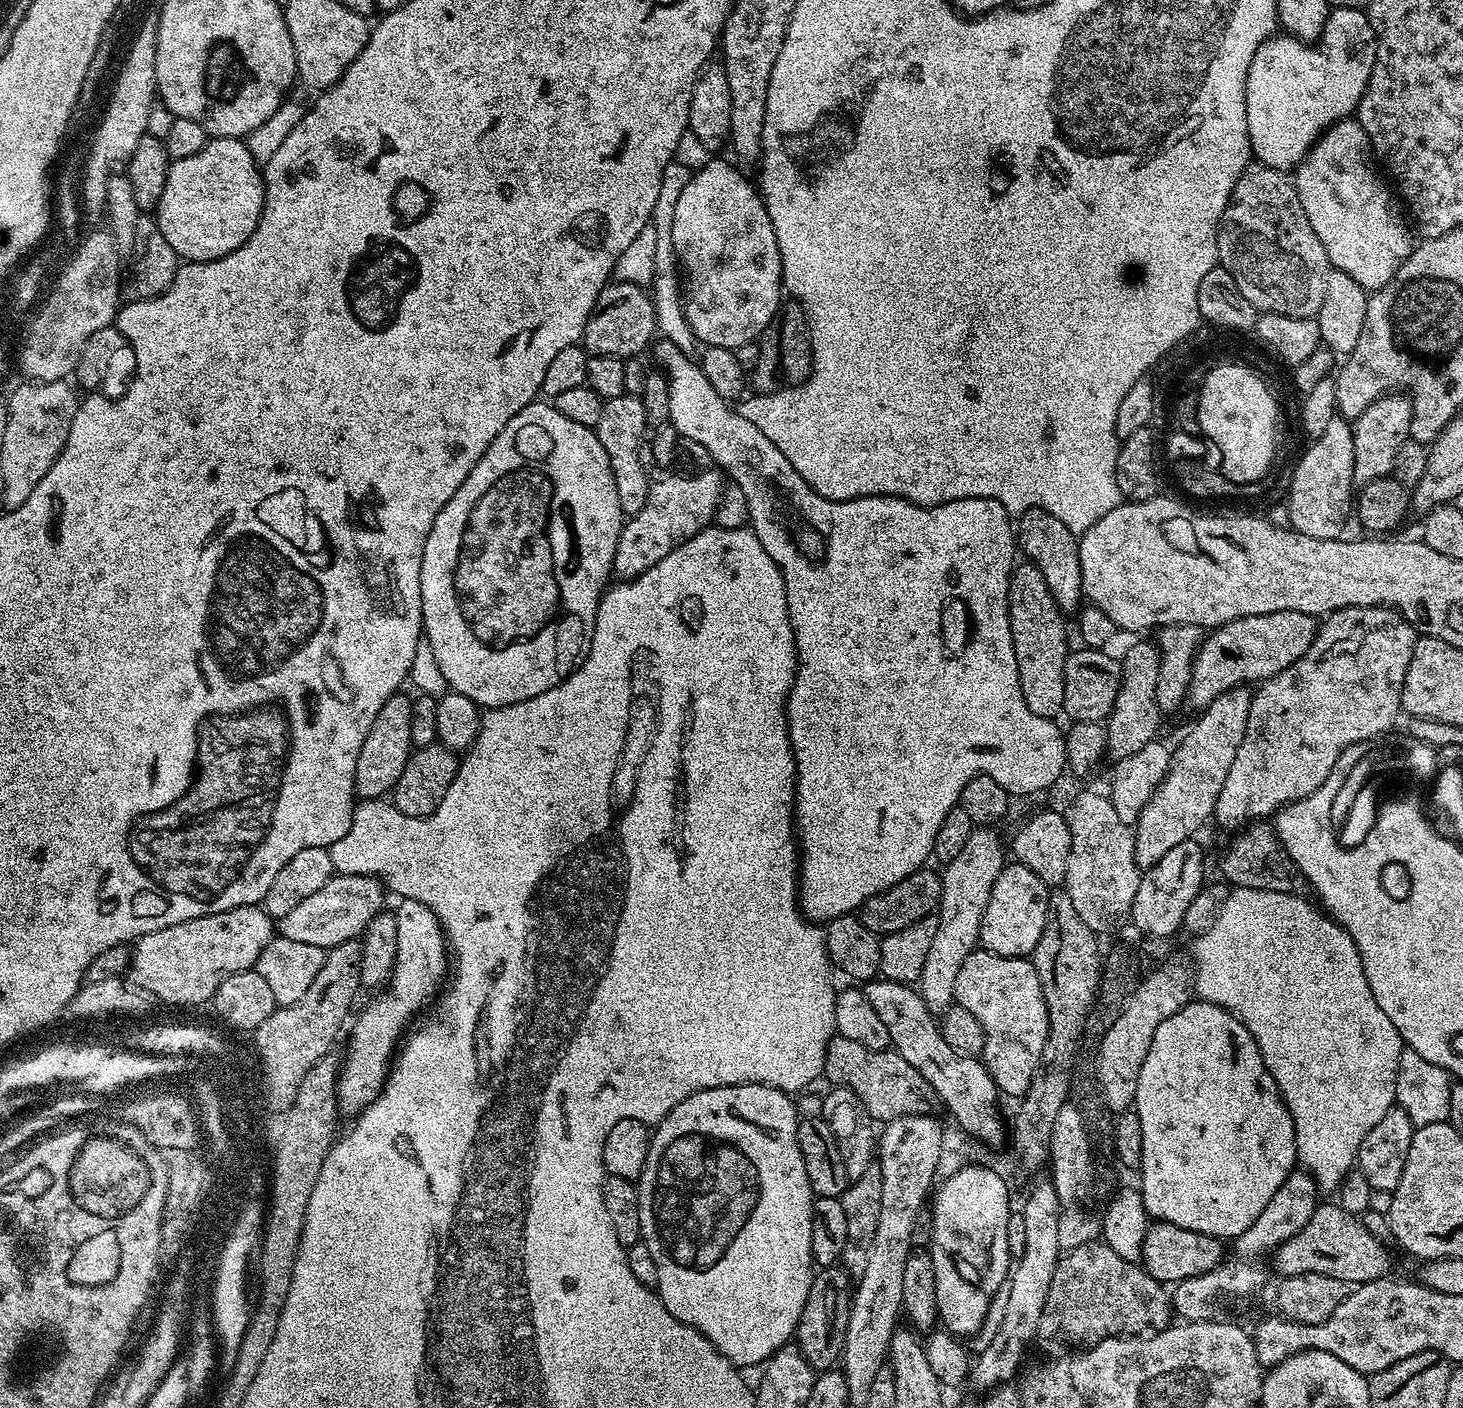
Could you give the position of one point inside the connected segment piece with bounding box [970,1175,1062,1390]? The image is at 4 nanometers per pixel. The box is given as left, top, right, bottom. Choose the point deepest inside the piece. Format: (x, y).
(1030, 1275)

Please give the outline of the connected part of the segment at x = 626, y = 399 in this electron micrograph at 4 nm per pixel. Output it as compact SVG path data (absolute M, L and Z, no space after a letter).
M625 394L605 400L602 406L602 419L596 423L594 429L598 442L602 442L602 450L606 450L606 458L610 458L610 470L614 470L614 486L618 489L618 502L625 517L638 514L638 510L646 506L650 472L642 466L640 445L645 439L644 428L648 427L643 400L639 396Z

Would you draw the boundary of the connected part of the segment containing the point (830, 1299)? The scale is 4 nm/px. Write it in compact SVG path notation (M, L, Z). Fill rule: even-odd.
M840 1266L820 1268L812 1277L810 1294L806 1294L806 1306L802 1306L802 1318L798 1318L794 1343L817 1373L835 1369L841 1359L852 1309L849 1288L850 1277Z

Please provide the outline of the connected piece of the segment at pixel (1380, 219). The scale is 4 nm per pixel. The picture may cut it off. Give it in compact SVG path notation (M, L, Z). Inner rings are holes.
M1349 118L1330 125L1294 169L1298 202L1302 202L1318 242L1326 246L1329 265L1350 274L1358 286L1369 290L1386 286L1414 247L1413 233L1404 225L1405 213L1375 167L1366 130L1359 120Z

